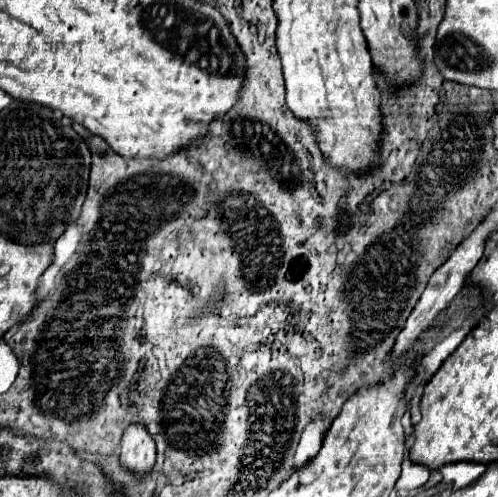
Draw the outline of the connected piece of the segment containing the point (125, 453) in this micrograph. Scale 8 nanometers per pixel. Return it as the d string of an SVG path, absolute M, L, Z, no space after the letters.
M136 422L124 430L120 462L124 468L134 470L136 476L146 476L156 464L156 444L144 428L144 424Z

